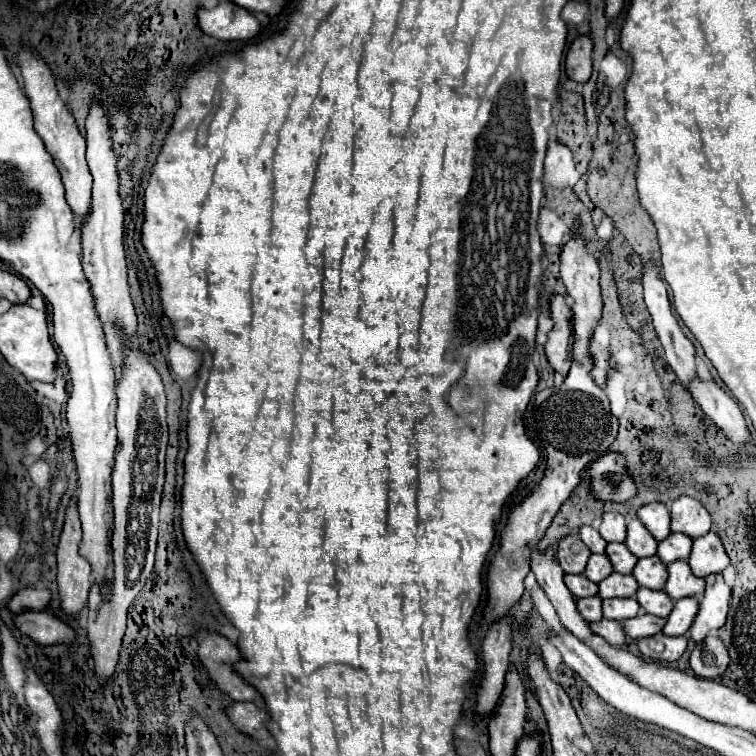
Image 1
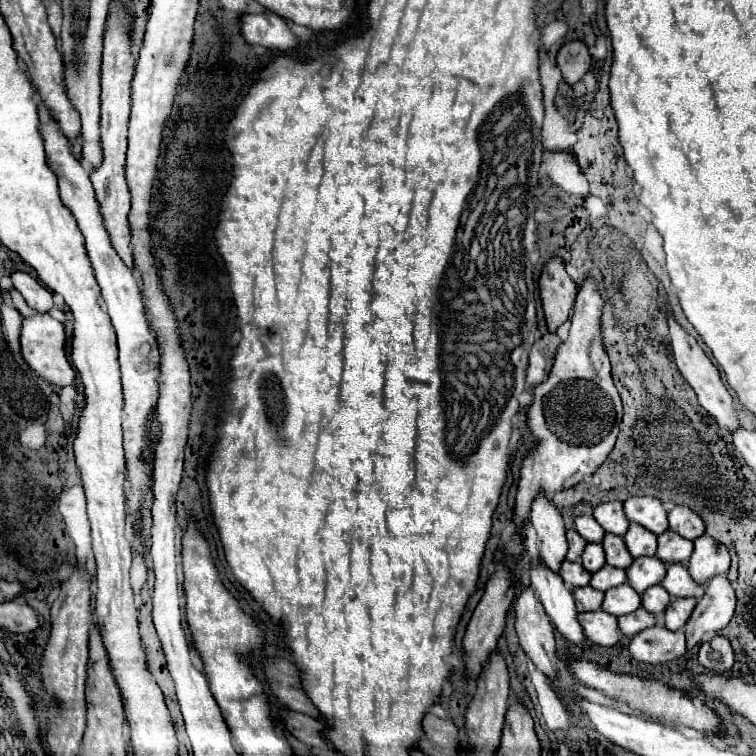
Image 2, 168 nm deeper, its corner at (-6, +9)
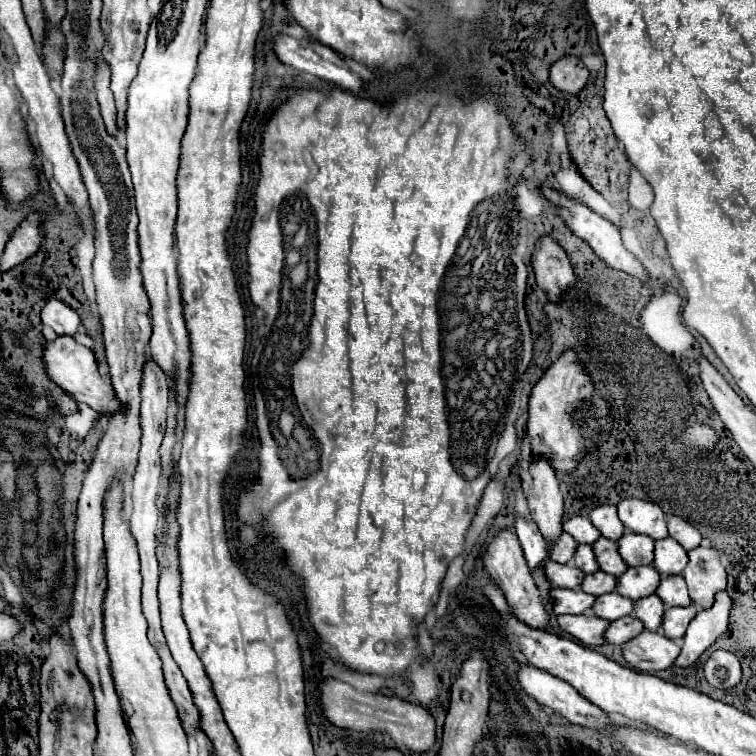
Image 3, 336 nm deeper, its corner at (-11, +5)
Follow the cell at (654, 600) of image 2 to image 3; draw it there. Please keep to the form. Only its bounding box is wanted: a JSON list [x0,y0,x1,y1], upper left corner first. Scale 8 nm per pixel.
[633,594,665,632]

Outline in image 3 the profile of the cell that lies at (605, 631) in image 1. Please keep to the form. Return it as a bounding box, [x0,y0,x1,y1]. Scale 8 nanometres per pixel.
[557,614,609,646]

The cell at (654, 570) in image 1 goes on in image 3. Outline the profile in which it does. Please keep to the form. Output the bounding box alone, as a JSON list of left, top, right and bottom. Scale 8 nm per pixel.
[615,566,659,600]

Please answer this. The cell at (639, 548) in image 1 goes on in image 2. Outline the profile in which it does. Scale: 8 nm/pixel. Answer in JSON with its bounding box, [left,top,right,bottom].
[624,524,658,558]

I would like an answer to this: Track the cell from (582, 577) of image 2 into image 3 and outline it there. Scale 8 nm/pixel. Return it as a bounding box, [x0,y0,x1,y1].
[545,560,583,588]

